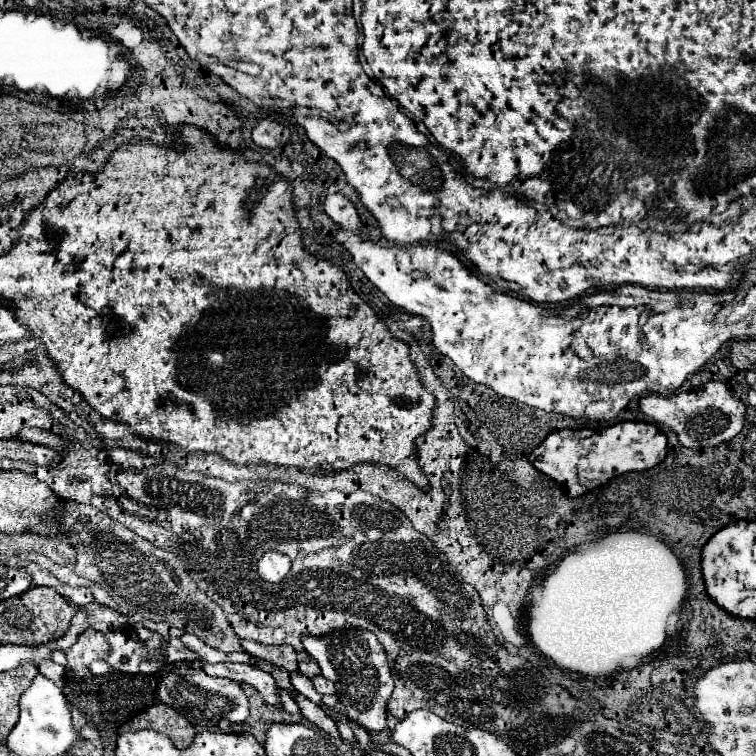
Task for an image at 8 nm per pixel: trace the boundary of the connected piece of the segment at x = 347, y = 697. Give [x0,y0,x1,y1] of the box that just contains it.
[302,629,394,733]

